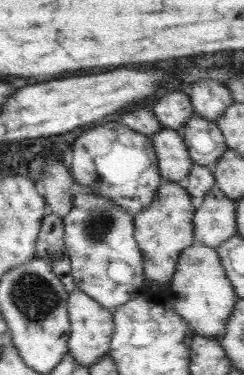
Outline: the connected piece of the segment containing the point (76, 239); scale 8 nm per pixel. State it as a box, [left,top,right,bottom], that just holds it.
[62,185,148,311]

